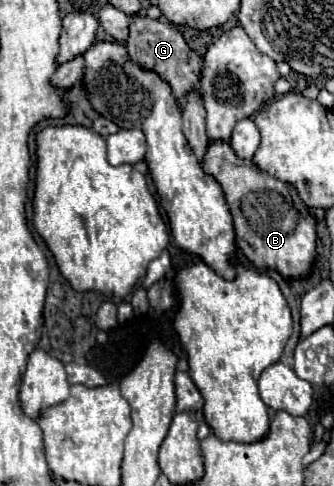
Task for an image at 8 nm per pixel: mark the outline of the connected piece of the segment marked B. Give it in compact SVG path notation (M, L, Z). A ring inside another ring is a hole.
M210 142L208 152L204 156L202 168L206 174L214 176L214 180L222 186L226 204L230 208L232 220L234 220L234 232L236 232L236 244L244 252L244 256L254 264L258 270L276 270L280 276L288 278L308 278L318 254L316 254L316 220L308 212L306 204L300 200L296 188L292 184L286 184L282 180L276 180L274 176L262 172L252 160L242 160L234 154L230 144L226 142Z

